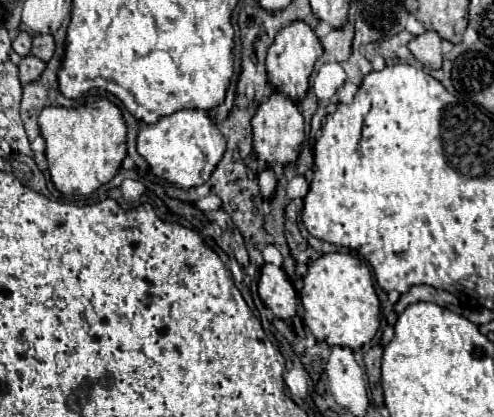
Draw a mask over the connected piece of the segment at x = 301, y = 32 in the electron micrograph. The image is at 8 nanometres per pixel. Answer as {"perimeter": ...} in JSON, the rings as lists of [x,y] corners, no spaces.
{"perimeter":[[[294,21],[294,23],[282,27],[274,39],[274,45],[268,49],[268,57],[266,57],[268,81],[272,83],[272,87],[280,89],[288,97],[292,97],[296,101],[302,99],[308,91],[308,77],[314,69],[316,59],[322,55],[322,51],[324,51],[322,43],[308,23]]]}

